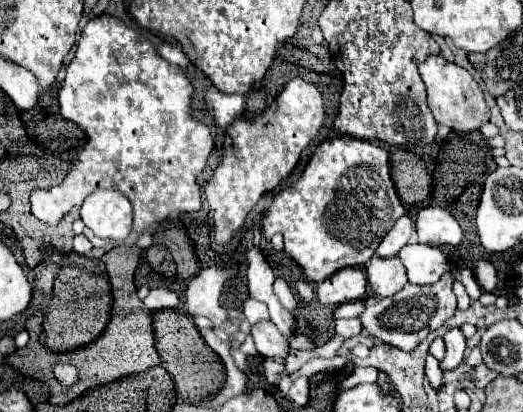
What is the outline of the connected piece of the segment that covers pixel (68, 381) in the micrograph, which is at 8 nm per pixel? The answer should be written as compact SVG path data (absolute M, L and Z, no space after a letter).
M55 363L53 365L53 375L57 377L57 381L61 385L75 385L77 379L79 379L79 373L77 373L77 367L73 367L71 363Z

